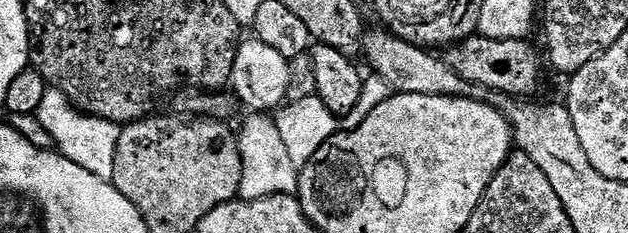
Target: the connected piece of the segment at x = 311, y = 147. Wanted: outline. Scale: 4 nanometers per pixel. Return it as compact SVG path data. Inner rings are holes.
M376 73L370 74L370 76L365 79L365 88L359 97L359 105L355 105L355 109L351 109L347 115L340 116L340 119L331 109L327 109L327 105L323 105L323 101L316 95L303 97L294 103L286 102L276 112L275 118L279 125L279 133L283 137L283 142L287 144L287 153L290 154L291 161L295 161L295 165L299 169L305 167L307 161L311 161L311 157L317 152L319 145L326 143L339 130L339 123L346 131L355 129L360 123L367 121L367 113L371 113L371 109L375 109L375 105L389 99L391 94L389 82Z

